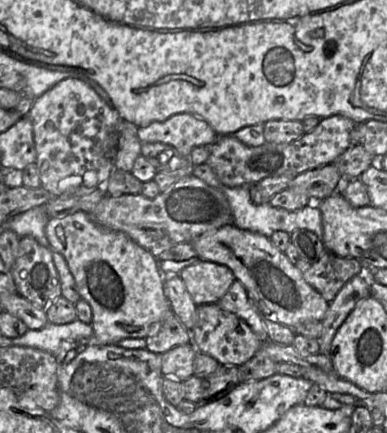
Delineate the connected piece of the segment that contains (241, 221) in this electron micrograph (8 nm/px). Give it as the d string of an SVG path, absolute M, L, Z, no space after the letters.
M206 164L195 165L193 175L211 187L214 187L225 194L229 201L234 225L242 230L247 230L253 233L264 235L268 238L276 231L284 231L291 234L296 229L306 229L315 233L321 240L323 235L322 217L321 212L318 208L312 208L309 205L306 207L296 210L288 211L283 208L273 207L269 201L262 205L255 205L250 199L250 187L239 186L239 187L228 187L222 184L217 178L214 171Z

